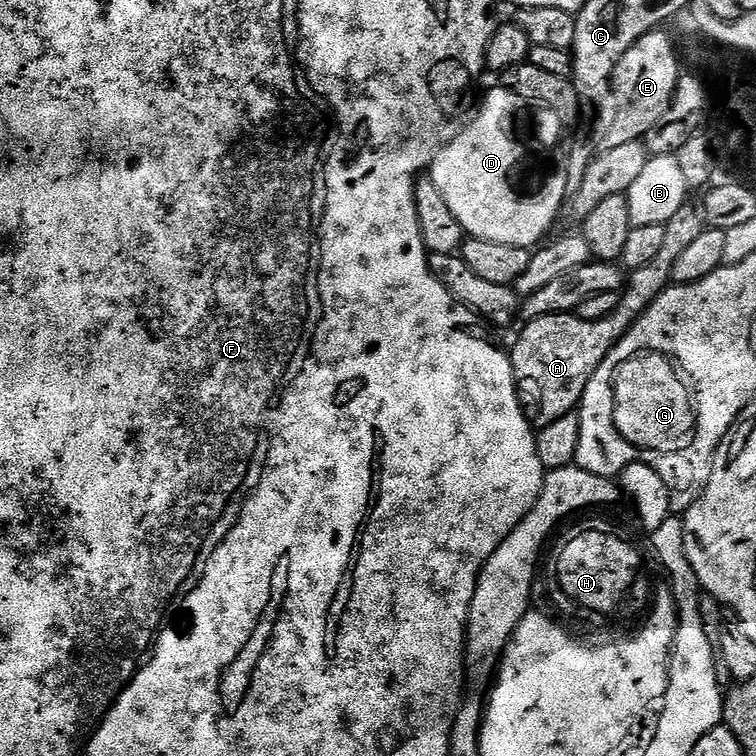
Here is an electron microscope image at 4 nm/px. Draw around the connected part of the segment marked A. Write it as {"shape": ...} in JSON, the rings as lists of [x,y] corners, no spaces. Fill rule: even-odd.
{"shape":[[[686,202],[682,206],[682,210],[678,210],[678,214],[674,214],[672,221],[664,225],[666,238],[660,253],[647,266],[638,266],[631,269],[630,283],[623,289],[620,305],[613,310],[610,316],[603,316],[601,320],[584,320],[581,316],[575,314],[559,312],[542,318],[534,318],[523,325],[525,328],[521,330],[516,345],[510,348],[510,355],[512,358],[512,373],[516,379],[516,393],[520,399],[524,417],[527,418],[533,429],[539,430],[550,426],[550,422],[562,418],[562,414],[577,411],[580,399],[584,397],[584,391],[594,374],[594,370],[598,370],[598,366],[604,361],[609,350],[627,334],[629,328],[644,313],[645,308],[650,307],[669,288],[672,284],[674,261],[680,257],[682,250],[687,250],[696,241],[698,234],[702,234],[705,227],[706,217],[703,211],[697,205],[695,208],[692,202]]]}

